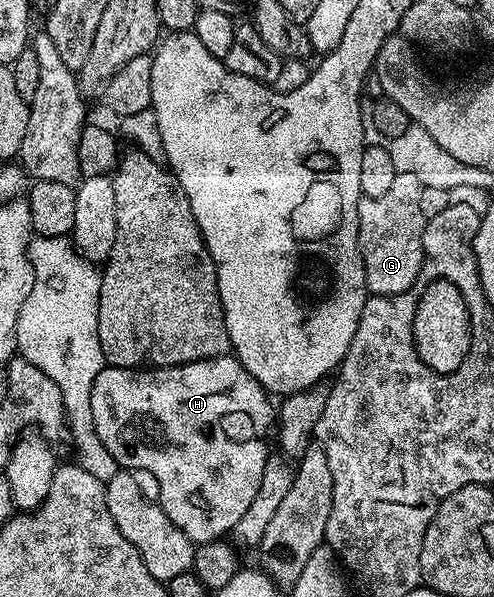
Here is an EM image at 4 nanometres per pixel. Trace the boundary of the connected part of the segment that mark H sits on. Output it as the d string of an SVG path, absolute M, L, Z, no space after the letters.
M227 355L224 357L209 357L206 361L193 361L187 365L172 365L169 367L143 367L140 369L116 369L104 367L100 375L92 383L92 395L90 396L90 406L92 407L92 423L100 443L108 447L112 459L123 469L142 469L146 473L151 473L156 486L156 496L162 505L162 510L188 535L188 539L195 543L216 541L225 538L240 522L241 516L248 507L252 506L252 499L256 496L256 491L260 488L260 481L264 476L264 469L267 458L271 456L272 450L266 446L266 432L271 432L276 421L276 409L272 404L271 394L266 392L261 385L238 361L237 357Z

